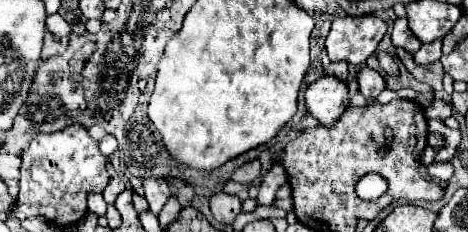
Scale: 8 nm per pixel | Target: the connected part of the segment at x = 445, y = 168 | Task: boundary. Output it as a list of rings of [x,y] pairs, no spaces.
[[[428,164],[426,166],[428,168],[428,174],[430,174],[430,178],[432,180],[438,180],[438,182],[446,182],[446,180],[450,180],[450,176],[452,176],[452,164]]]

